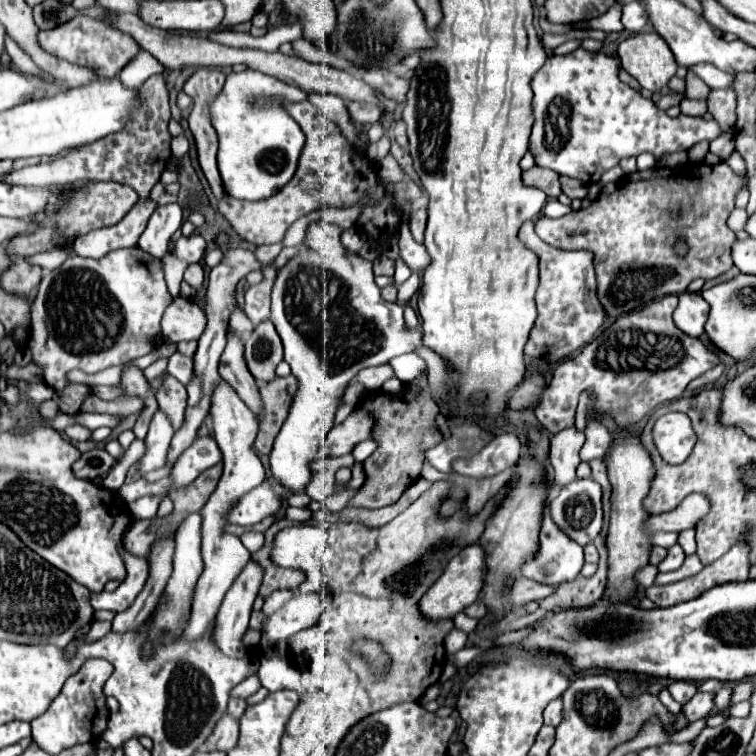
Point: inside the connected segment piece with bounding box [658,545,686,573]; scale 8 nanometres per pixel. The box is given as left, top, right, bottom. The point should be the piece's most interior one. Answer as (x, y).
(675, 558)

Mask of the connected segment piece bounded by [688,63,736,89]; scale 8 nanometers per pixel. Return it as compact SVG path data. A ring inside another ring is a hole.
M700 63L696 67L688 67L690 71L694 71L710 89L722 89L722 87L732 87L732 83L736 81L734 73L724 73L718 67L712 67L710 63Z

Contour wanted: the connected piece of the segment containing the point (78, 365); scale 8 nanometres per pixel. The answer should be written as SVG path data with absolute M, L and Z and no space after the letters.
M140 247L116 249L102 259L68 257L58 269L46 273L38 285L38 293L32 303L28 339L32 361L42 369L44 383L60 393L70 385L70 379L66 375L72 369L80 369L92 375L112 365L124 365L156 349L164 341L160 321L170 303L172 297L166 287L162 261Z

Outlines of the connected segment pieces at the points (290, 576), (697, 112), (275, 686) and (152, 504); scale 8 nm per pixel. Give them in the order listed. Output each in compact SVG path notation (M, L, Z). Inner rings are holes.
M268 533L264 537L266 537L264 547L252 555L252 561L256 561L264 569L264 579L262 579L262 585L258 591L258 595L262 599L266 599L270 593L274 593L278 589L297 587L306 579L305 574L300 569L284 569L272 565L268 559L268 551L272 547L274 533Z
M684 99L680 103L680 111L684 115L692 115L692 117L702 117L708 111L708 103L706 101L696 101L696 99Z
M262 655L258 677L260 677L262 687L266 687L268 691L282 691L282 689L300 691L298 669L280 657Z
M148 495L148 497L140 497L136 501L128 504L130 511L136 519L153 519L157 515L160 499L164 495Z

